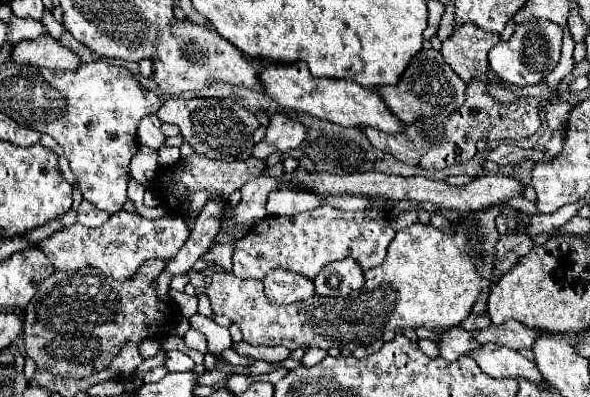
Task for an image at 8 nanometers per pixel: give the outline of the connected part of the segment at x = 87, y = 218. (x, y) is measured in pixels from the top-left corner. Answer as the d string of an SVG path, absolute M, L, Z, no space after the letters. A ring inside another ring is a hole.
M82 201L80 209L78 209L78 223L86 225L86 227L100 227L110 219L110 213L96 209L92 203Z

